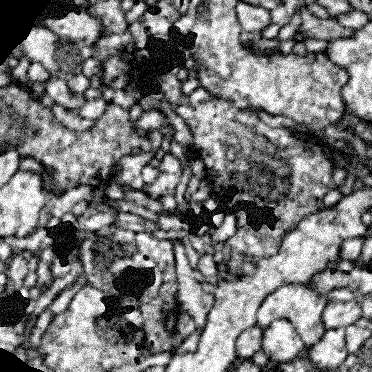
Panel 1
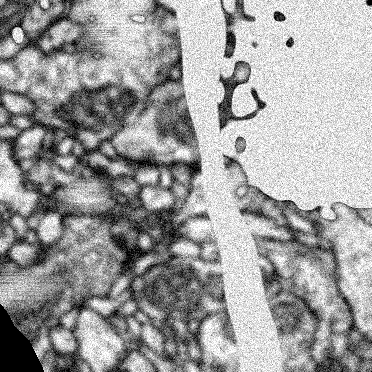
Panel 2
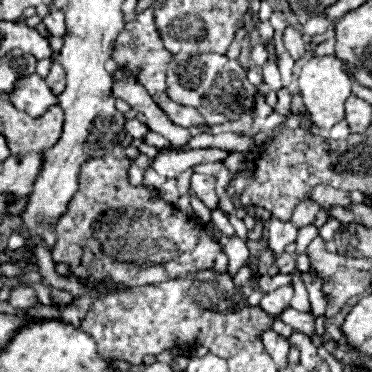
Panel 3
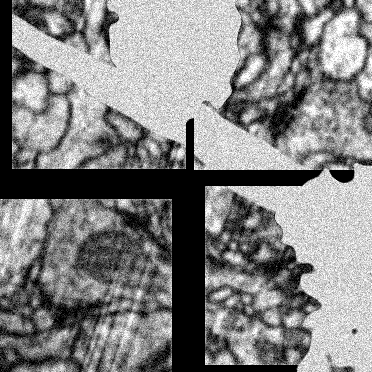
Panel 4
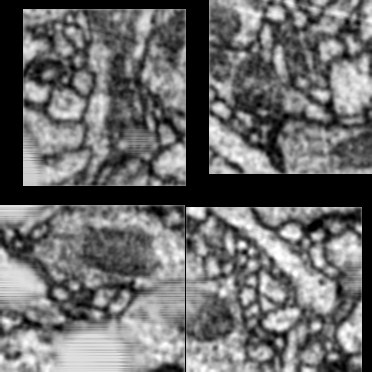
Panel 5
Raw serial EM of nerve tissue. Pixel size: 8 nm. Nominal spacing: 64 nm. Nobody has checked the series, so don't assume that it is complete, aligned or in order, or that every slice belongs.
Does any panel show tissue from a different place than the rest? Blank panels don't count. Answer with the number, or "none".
none

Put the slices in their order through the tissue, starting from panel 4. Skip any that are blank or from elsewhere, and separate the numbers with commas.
4, 1, 3, 2, 5

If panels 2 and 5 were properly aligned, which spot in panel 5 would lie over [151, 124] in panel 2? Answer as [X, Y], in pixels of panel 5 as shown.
[173, 272]

